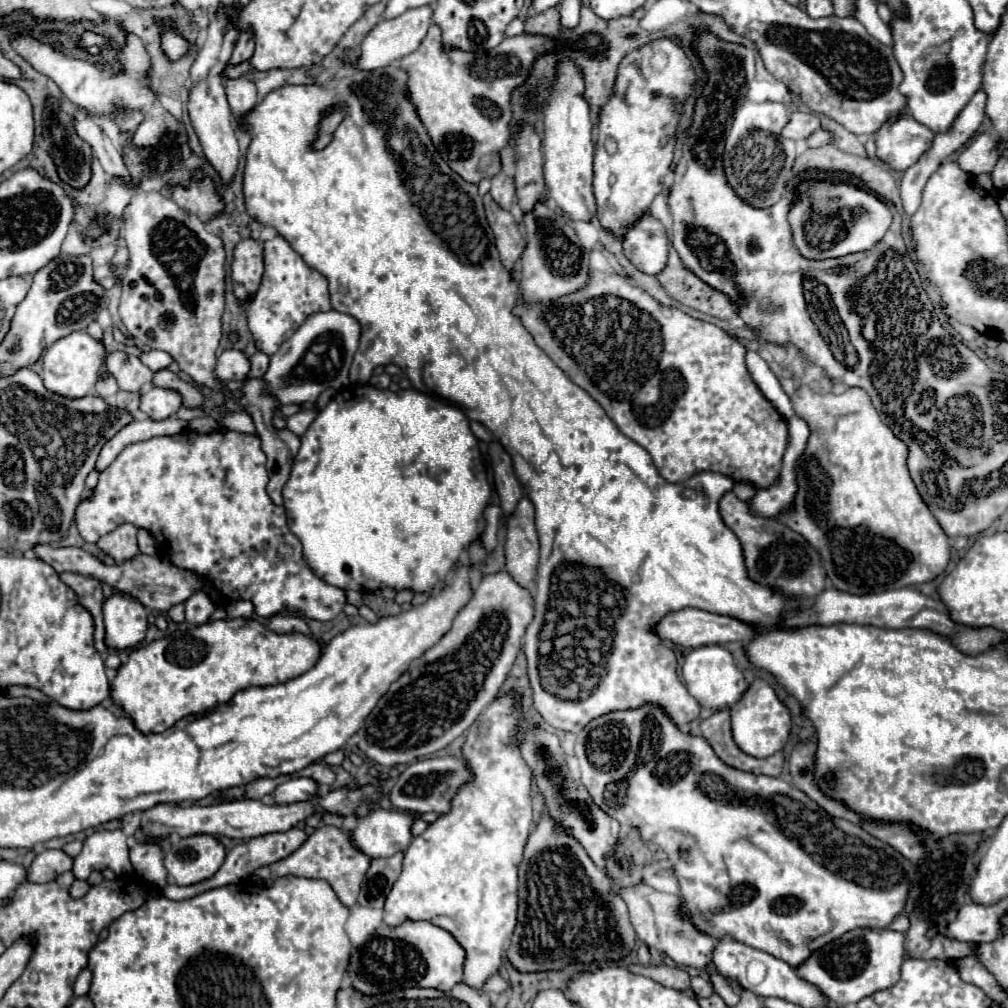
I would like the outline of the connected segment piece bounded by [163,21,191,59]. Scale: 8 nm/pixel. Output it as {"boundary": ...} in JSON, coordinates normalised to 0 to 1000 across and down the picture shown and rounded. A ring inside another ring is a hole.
{"boundary":[[[166,21],[166,23],[164,23],[164,33],[162,33],[162,51],[164,51],[170,59],[178,59],[178,57],[182,57],[182,55],[188,51],[188,47],[189,47],[189,45],[172,31],[172,23]]]}

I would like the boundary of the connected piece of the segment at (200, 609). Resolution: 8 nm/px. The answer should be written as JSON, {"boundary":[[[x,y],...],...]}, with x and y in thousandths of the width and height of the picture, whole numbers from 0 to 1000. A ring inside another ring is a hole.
{"boundary":[[[193,586],[193,590],[189,590],[189,594],[184,596],[184,612],[191,620],[205,618],[211,604],[213,604],[213,600],[203,586]]]}

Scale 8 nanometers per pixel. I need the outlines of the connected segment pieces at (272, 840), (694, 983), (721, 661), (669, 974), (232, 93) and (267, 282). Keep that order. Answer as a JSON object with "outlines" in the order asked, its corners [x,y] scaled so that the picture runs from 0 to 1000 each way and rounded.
{"outlines":[[[[291,820],[287,824],[281,824],[281,826],[269,826],[269,828],[259,828],[259,830],[251,830],[243,836],[237,836],[233,838],[225,850],[223,850],[223,856],[219,858],[219,862],[209,870],[209,872],[203,872],[199,876],[193,876],[193,878],[186,878],[186,880],[178,880],[178,878],[166,878],[164,882],[160,882],[160,888],[166,890],[166,892],[172,892],[172,894],[182,894],[182,892],[189,892],[201,884],[207,884],[207,882],[213,882],[213,880],[221,880],[221,878],[227,878],[227,876],[237,876],[239,872],[247,870],[253,862],[261,860],[261,858],[269,858],[273,854],[279,854],[283,850],[287,850],[291,844],[295,844],[301,834],[305,832],[303,824],[297,822],[297,820]]],[[[691,967],[691,969],[686,969],[686,981],[689,983],[691,989],[705,989],[707,987],[707,979],[705,979],[705,973],[697,967]]],[[[697,640],[697,642],[688,644],[680,652],[676,670],[678,670],[678,678],[680,678],[682,686],[697,701],[703,701],[703,703],[717,703],[717,701],[729,699],[733,695],[733,691],[737,689],[737,686],[741,684],[741,678],[739,678],[735,666],[729,662],[727,650],[715,640]]],[[[628,957],[626,959],[628,965],[632,967],[642,967],[644,971],[650,971],[652,975],[660,977],[660,979],[668,979],[668,981],[684,981],[684,967],[678,961],[672,959],[662,959],[662,957]]],[[[243,74],[237,78],[223,78],[225,98],[231,110],[233,120],[237,120],[245,110],[249,110],[255,102],[255,86]]],[[[281,235],[263,239],[261,247],[263,247],[263,273],[253,297],[245,305],[245,316],[255,346],[265,352],[271,352],[277,346],[277,342],[285,338],[307,313],[314,309],[326,309],[328,301],[326,301],[324,277],[316,269],[309,267]]]]}

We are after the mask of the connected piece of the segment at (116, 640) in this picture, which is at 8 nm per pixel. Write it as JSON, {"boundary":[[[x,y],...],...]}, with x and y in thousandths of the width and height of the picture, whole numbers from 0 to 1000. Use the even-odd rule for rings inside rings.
{"boundary":[[[112,590],[102,598],[104,638],[108,644],[132,644],[146,628],[146,604],[132,592]]]}

